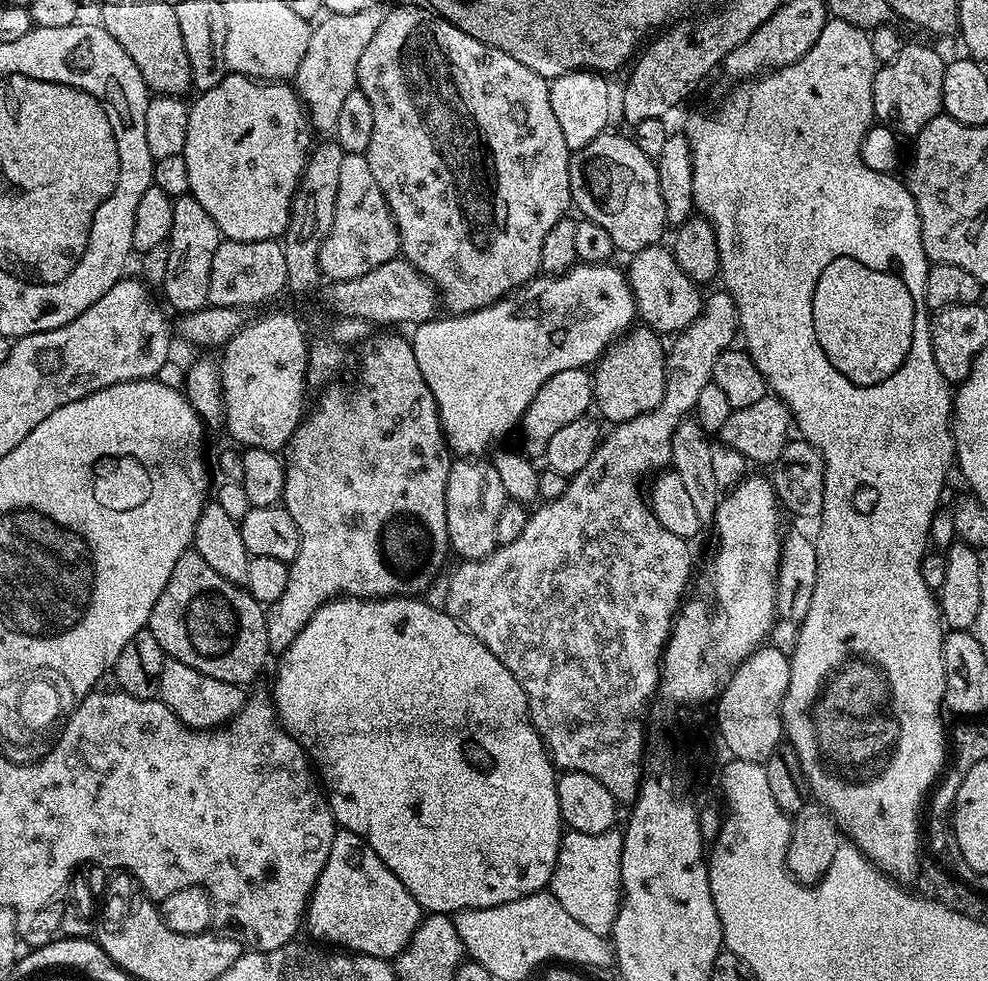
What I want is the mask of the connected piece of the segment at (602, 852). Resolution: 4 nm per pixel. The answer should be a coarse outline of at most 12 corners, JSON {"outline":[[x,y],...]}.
{"outline":[[623,831],[560,838],[552,896],[607,937],[620,913]]}

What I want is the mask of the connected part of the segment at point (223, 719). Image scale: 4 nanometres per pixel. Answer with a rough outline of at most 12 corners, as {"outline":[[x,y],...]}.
{"outline":[[165,659],[158,697],[188,728],[228,723],[246,702],[218,682]]}

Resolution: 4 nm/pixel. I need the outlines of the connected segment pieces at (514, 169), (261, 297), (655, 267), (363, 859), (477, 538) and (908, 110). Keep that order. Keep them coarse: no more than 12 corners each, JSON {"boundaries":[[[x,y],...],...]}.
{"boundaries":[[[420,4],[356,82],[403,259],[449,313],[573,207],[549,81]],[[221,239],[211,307],[248,310],[287,288],[276,240]],[[667,247],[631,253],[636,315],[657,334],[698,318],[701,289]],[[337,831],[308,900],[324,946],[391,961],[419,902],[371,846]],[[484,458],[453,459],[448,546],[461,561],[498,547],[502,479]],[[908,44],[879,65],[874,117],[915,138],[944,107],[946,60]]]}

